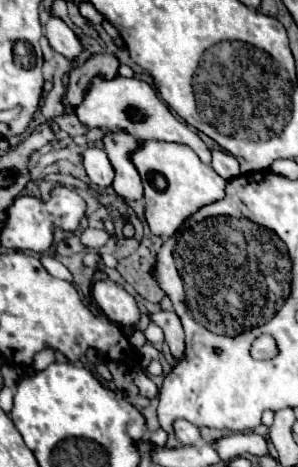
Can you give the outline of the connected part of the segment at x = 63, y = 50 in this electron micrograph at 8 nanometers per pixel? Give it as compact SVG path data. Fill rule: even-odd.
M51 16L45 30L47 30L45 36L47 36L47 40L55 52L63 54L71 62L77 60L77 56L83 50L83 44L81 44L79 36L63 20L59 20L57 16Z

